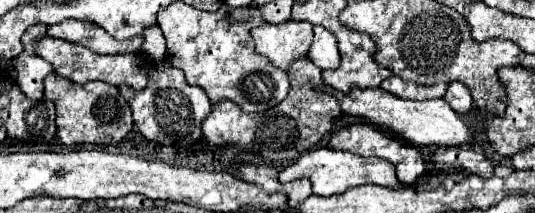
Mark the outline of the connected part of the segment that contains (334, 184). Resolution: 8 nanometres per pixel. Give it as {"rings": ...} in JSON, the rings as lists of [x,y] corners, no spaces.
{"rings":[[[326,147],[304,153],[302,159],[298,159],[294,165],[287,166],[280,173],[278,179],[280,179],[280,183],[288,183],[294,179],[302,179],[302,177],[308,177],[312,181],[312,191],[316,195],[322,195],[322,197],[344,193],[350,187],[358,187],[358,185],[366,185],[366,183],[376,183],[376,185],[384,185],[390,189],[408,187],[408,185],[398,181],[396,169],[386,159],[376,159],[376,157],[366,159],[366,157],[358,157],[354,153],[338,153],[338,151],[332,151]]]}

